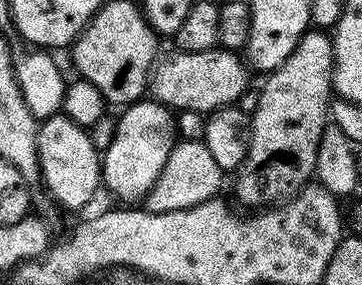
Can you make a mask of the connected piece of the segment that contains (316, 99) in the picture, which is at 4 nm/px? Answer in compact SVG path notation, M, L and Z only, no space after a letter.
M308 31L277 69L263 79L256 110L251 110L248 154L236 177L236 197L244 205L272 207L297 194L313 180L318 143L330 124L332 38L324 31Z

